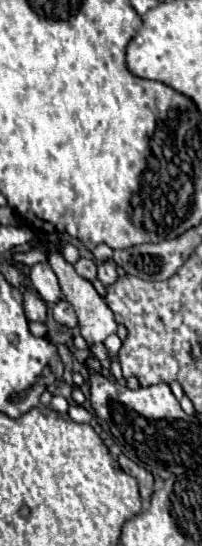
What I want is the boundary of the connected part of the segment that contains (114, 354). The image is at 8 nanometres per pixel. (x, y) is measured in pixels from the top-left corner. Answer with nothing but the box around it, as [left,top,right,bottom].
[104,333,121,361]

